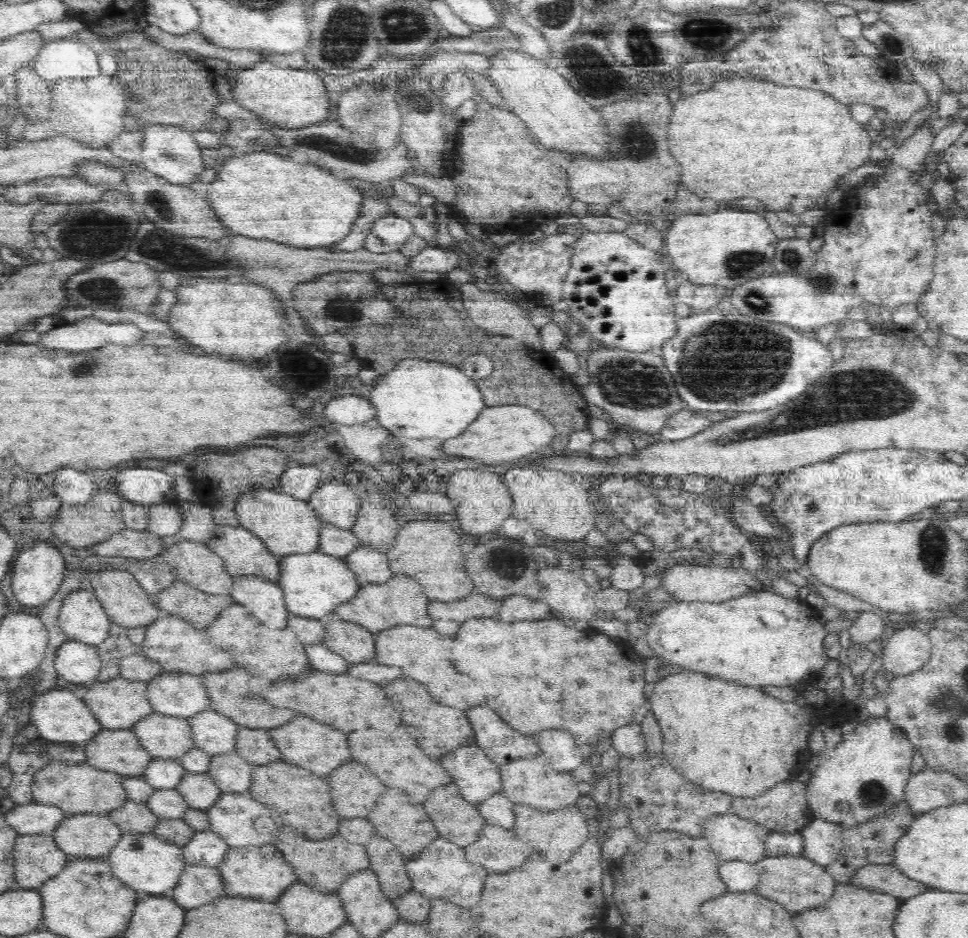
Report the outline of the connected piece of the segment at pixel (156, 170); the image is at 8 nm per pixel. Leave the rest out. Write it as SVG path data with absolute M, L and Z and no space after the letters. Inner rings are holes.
M146 125L139 129L143 131L141 163L146 169L172 184L201 190L197 178L208 164L192 132L178 126Z

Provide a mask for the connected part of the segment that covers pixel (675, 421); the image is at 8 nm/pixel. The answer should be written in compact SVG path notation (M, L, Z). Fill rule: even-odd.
M689 408L676 412L670 416L666 426L662 428L660 440L682 440L704 432L714 424L712 416L702 416L702 412L692 411ZM694 412L694 414L692 414Z

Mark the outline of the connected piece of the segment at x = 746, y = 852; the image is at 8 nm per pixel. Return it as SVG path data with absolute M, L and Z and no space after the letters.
M729 812L711 816L703 827L703 837L722 862L761 861L766 856L765 840L769 834L768 828Z

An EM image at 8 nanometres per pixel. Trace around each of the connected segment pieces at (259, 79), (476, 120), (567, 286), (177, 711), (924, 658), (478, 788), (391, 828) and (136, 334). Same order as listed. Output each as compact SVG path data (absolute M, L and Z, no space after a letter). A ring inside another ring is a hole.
M260 62L254 68L243 69L232 82L233 99L268 123L284 129L300 129L322 123L332 115L328 89L321 74L294 69L286 65Z
M482 100L477 104L477 109L470 120L460 123L458 130L459 145L456 150L449 150L449 164L445 168L443 176L452 178L454 186L458 188L458 196L450 206L459 214L462 223L479 224L486 230L494 230L496 224L514 224L516 228L522 228L526 222L534 222L534 226L540 226L559 212L568 211L573 198L570 196L569 180L566 170L570 166L570 153L560 152L552 148L544 148L537 142L522 122L519 116L505 108L496 108ZM452 155L458 155L458 160L453 160Z
M584 232L578 237L563 283L569 318L582 326L597 345L630 352L657 351L676 334L676 299L666 287L661 255L624 232Z
M162 672L147 681L146 698L154 711L166 716L188 719L209 708L208 696L199 675Z
M914 626L897 628L890 638L886 638L881 655L882 668L896 676L906 676L922 668L931 656L931 642L924 631Z
M462 746L452 754L446 754L442 758L442 766L446 772L450 772L460 792L468 792L463 797L471 803L484 800L492 792L502 790L499 766L478 746Z
M384 792L380 801L376 802L372 812L368 814L368 820L372 820L377 832L384 838L389 839L399 851L402 852L402 859L414 860L420 856L422 850L438 838L432 820L427 816L423 808L412 805L405 796L398 793Z
M82 318L74 324L66 324L44 332L40 342L46 348L62 348L70 352L88 352L106 344L136 346L142 339L143 331L133 323L117 322L108 324L96 318Z

